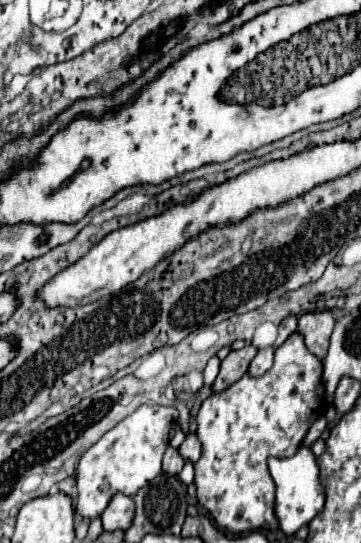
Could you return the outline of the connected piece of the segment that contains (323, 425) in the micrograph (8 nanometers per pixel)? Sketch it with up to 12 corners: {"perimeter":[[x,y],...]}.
{"perimeter":[[319,417],[303,439],[303,446],[311,446],[327,428],[327,420]]}

